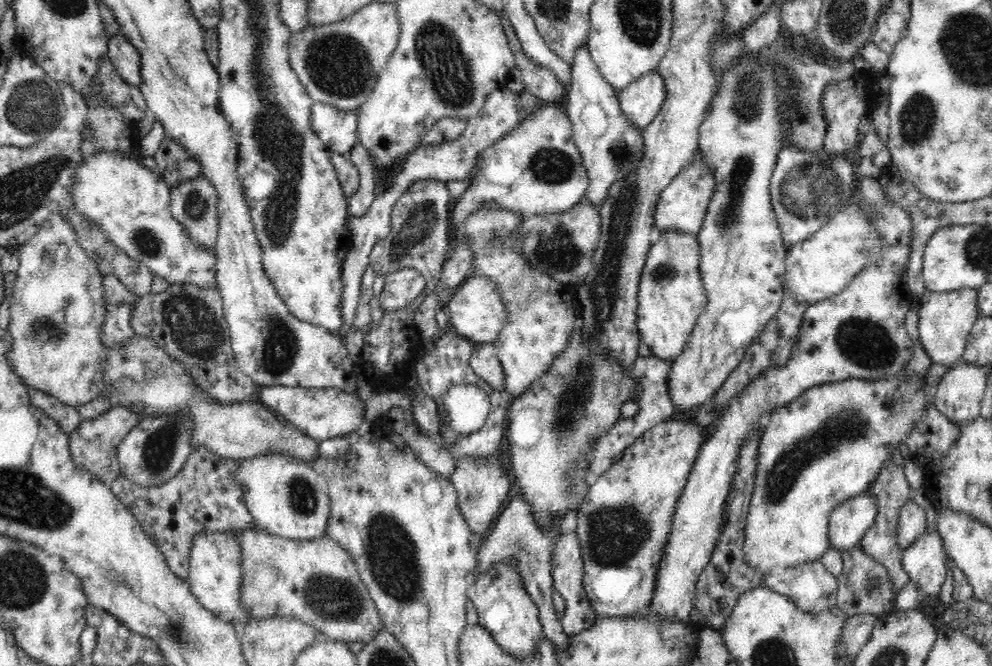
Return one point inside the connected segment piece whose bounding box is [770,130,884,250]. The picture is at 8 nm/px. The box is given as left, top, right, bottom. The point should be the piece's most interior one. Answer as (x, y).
(806, 189)

